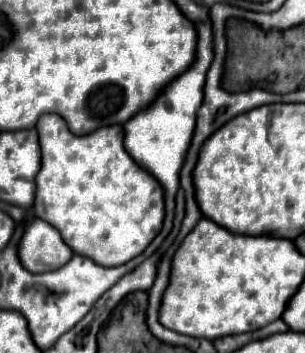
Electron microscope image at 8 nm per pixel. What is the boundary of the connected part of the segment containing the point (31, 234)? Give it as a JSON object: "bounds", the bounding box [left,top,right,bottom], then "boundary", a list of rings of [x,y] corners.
{"bounds":[19,217,73,273],"boundary":[[[33,217],[27,223],[23,237],[19,241],[19,261],[31,273],[55,271],[71,259],[73,251],[63,243],[59,231],[45,223],[43,219]]]}

